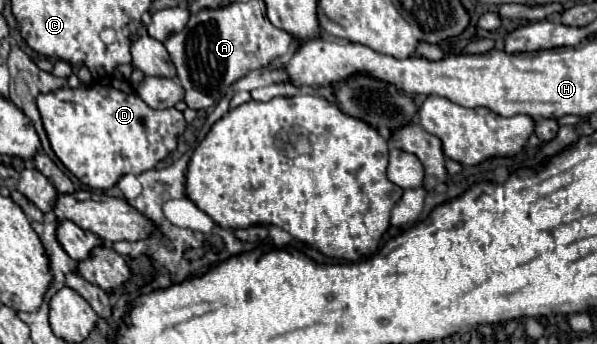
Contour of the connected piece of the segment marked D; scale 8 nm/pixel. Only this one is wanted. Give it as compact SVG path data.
M106 76L92 86L84 86L76 90L64 86L56 92L40 94L36 100L38 100L38 110L54 154L66 166L68 172L72 172L84 186L92 190L108 190L116 186L116 182L124 174L138 176L154 168L176 148L178 136L186 128L182 112L178 112L176 108L168 108L168 110L150 108L146 102L142 102L142 98L126 80L118 80L114 76Z

